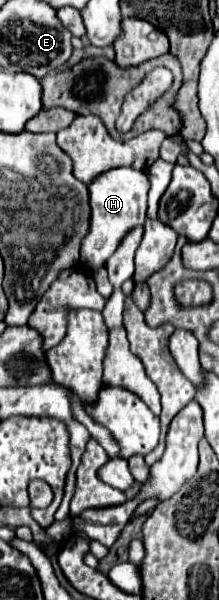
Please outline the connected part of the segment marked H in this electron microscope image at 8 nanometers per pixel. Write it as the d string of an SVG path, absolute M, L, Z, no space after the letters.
M114 168L104 174L100 174L90 186L90 208L92 208L92 220L90 220L90 234L82 242L80 250L80 264L88 266L92 270L98 270L106 264L106 260L114 254L120 240L128 234L130 228L144 224L146 210L148 210L148 190L150 180L146 172L134 170L134 168Z

